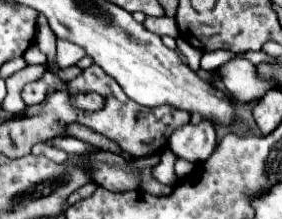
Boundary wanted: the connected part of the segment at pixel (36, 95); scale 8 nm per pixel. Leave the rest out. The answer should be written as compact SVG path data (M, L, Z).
M45 71L41 79L37 79L37 81L29 83L29 85L23 89L21 97L23 97L25 105L41 103L41 101L45 99L45 91L47 91L49 87L59 87L59 79L57 79L57 77L53 77L53 73Z

